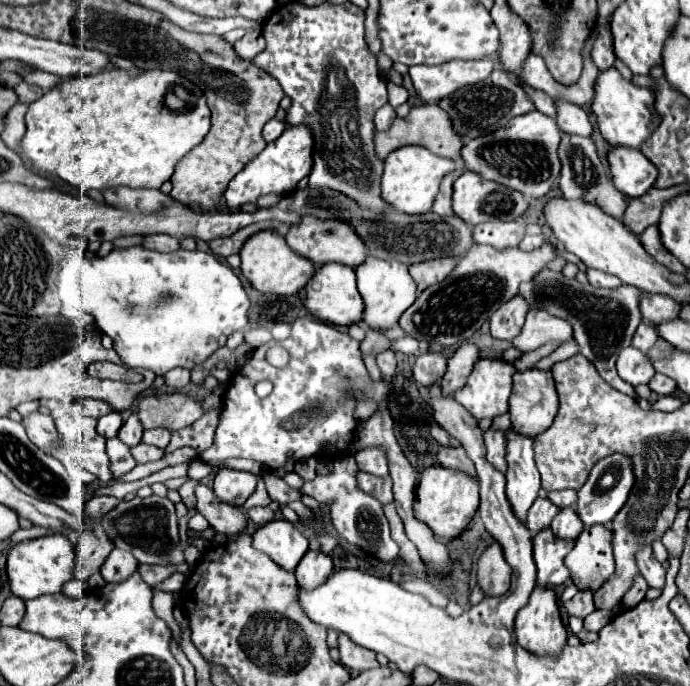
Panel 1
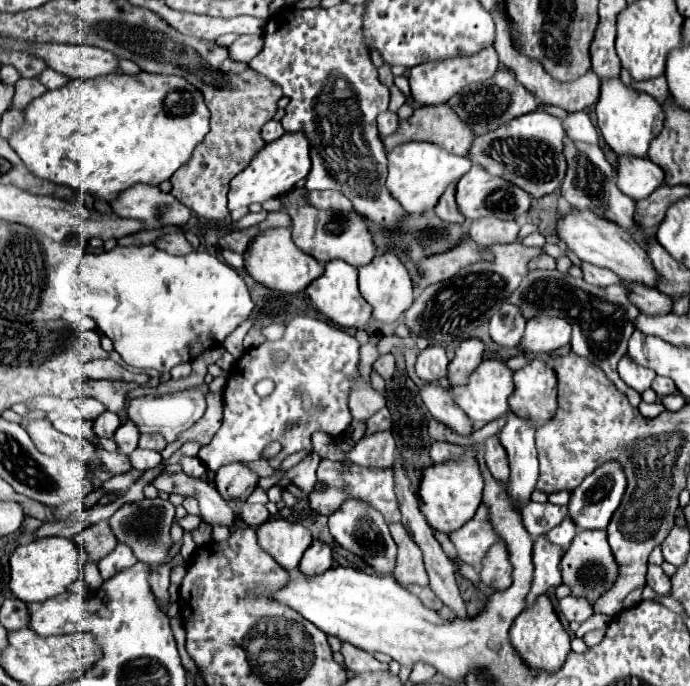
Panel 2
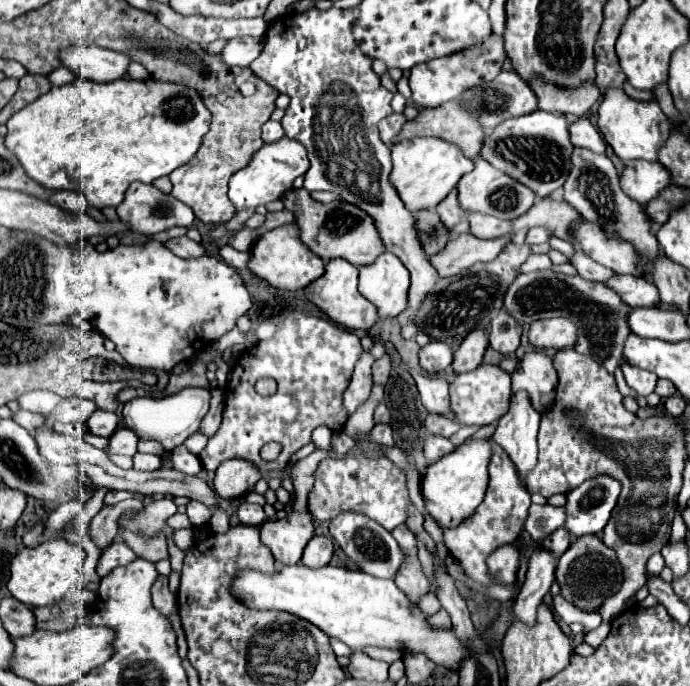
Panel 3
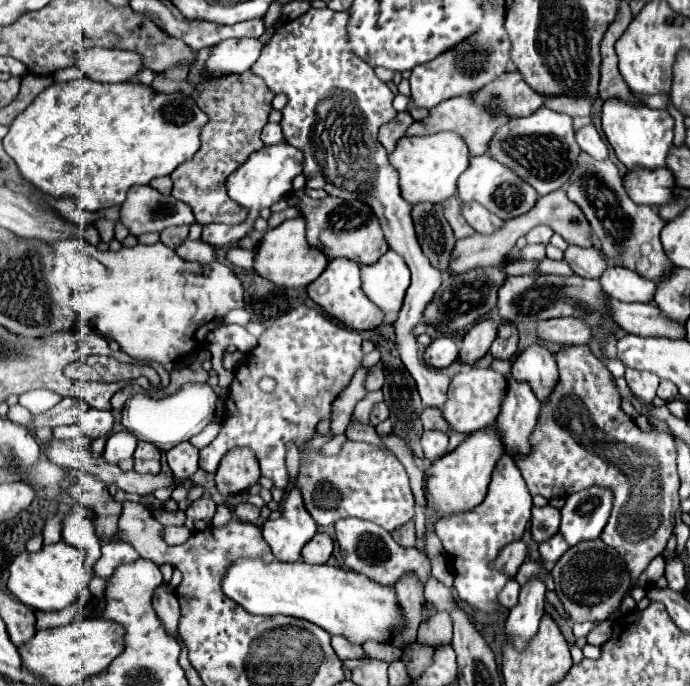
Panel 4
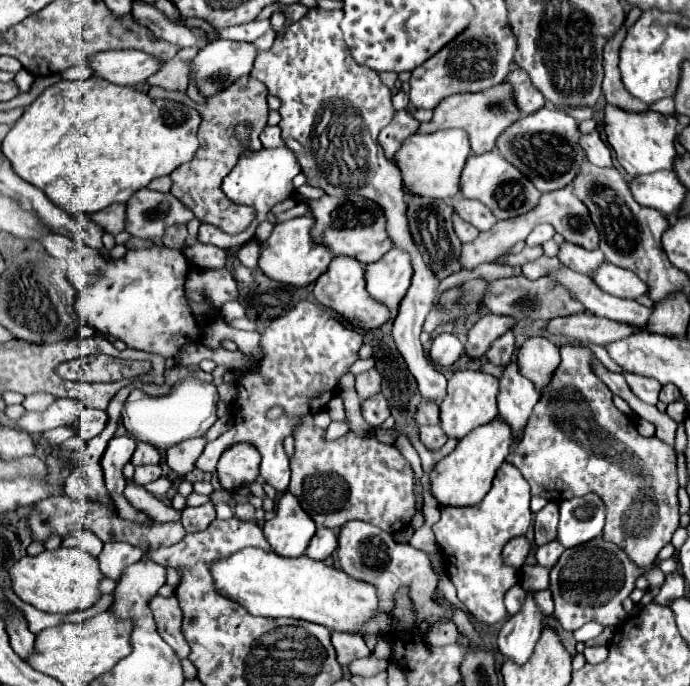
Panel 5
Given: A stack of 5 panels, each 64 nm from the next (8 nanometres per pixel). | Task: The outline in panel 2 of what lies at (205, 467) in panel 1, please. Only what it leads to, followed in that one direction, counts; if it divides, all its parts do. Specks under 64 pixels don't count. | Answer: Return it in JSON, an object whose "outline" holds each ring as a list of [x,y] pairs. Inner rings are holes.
{"outline":[[[182,458],[180,464],[182,464],[182,470],[194,478],[204,478],[208,472],[208,468],[204,468],[204,464],[198,458]]]}

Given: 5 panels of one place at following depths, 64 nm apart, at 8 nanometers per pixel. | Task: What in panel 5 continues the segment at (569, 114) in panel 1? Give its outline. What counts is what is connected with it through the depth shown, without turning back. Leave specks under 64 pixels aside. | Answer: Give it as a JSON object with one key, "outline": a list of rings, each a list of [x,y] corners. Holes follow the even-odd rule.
{"outline":[[[594,130],[590,134],[582,134],[580,136],[580,146],[586,152],[586,158],[596,164],[596,166],[612,166],[612,156],[608,146],[602,142],[600,134]]]}

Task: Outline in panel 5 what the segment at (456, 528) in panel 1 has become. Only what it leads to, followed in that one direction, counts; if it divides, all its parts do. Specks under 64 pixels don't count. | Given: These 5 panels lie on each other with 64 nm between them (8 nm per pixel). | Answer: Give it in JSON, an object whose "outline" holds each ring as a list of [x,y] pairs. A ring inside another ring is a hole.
{"outline":[[[496,418],[476,430],[472,430],[468,436],[464,436],[452,454],[444,456],[430,472],[430,492],[440,502],[440,506],[472,506],[478,504],[486,494],[494,480],[496,470],[506,460],[510,446],[514,442],[510,426]]]}

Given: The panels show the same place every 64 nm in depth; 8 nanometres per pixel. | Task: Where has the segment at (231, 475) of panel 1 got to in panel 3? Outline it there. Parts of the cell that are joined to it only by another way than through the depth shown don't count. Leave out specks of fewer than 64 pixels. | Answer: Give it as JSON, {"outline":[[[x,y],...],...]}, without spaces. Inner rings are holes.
{"outline":[[[232,458],[232,460],[226,460],[224,464],[218,466],[216,478],[214,478],[214,484],[216,484],[214,490],[224,500],[242,498],[254,490],[254,484],[260,478],[262,478],[262,474],[252,462]]]}

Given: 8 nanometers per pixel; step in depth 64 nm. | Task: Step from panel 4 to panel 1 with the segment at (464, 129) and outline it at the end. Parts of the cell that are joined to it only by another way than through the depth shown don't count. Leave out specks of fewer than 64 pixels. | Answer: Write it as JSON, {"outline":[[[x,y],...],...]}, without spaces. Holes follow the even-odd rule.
{"outline":[[[422,104],[410,110],[410,114],[406,118],[396,118],[392,122],[392,128],[388,128],[388,132],[378,132],[374,136],[374,148],[376,148],[376,156],[380,156],[380,160],[384,160],[390,152],[394,152],[396,148],[402,146],[424,146],[430,152],[450,158],[450,160],[460,160],[460,148],[462,148],[462,136],[452,128],[448,114],[438,106],[438,104]]]}

